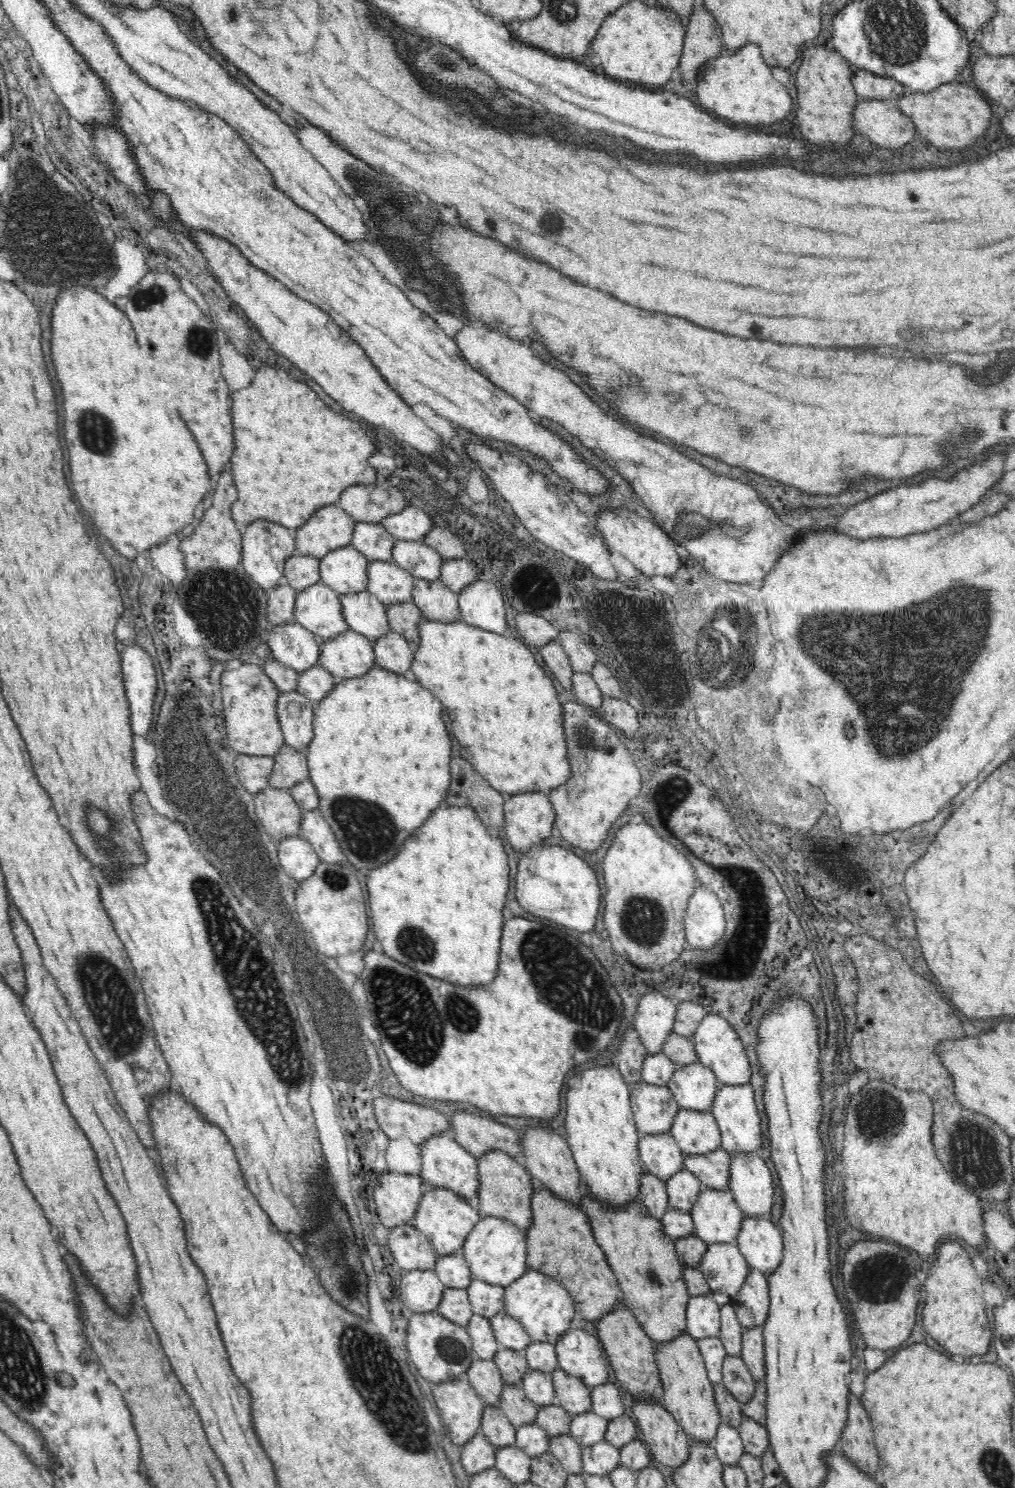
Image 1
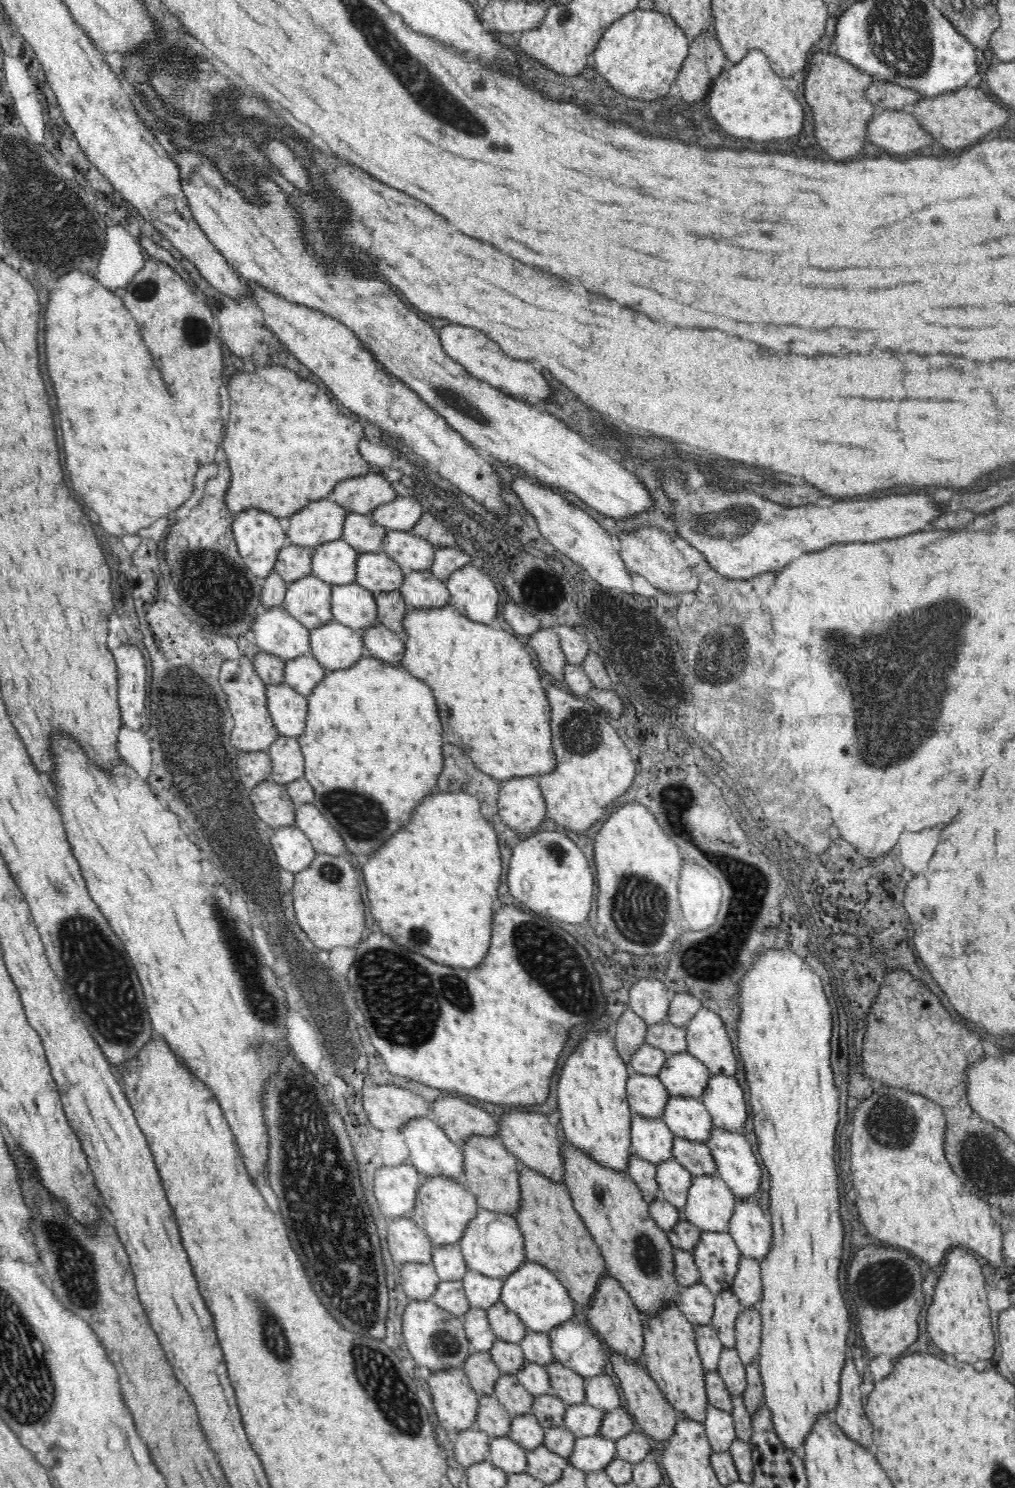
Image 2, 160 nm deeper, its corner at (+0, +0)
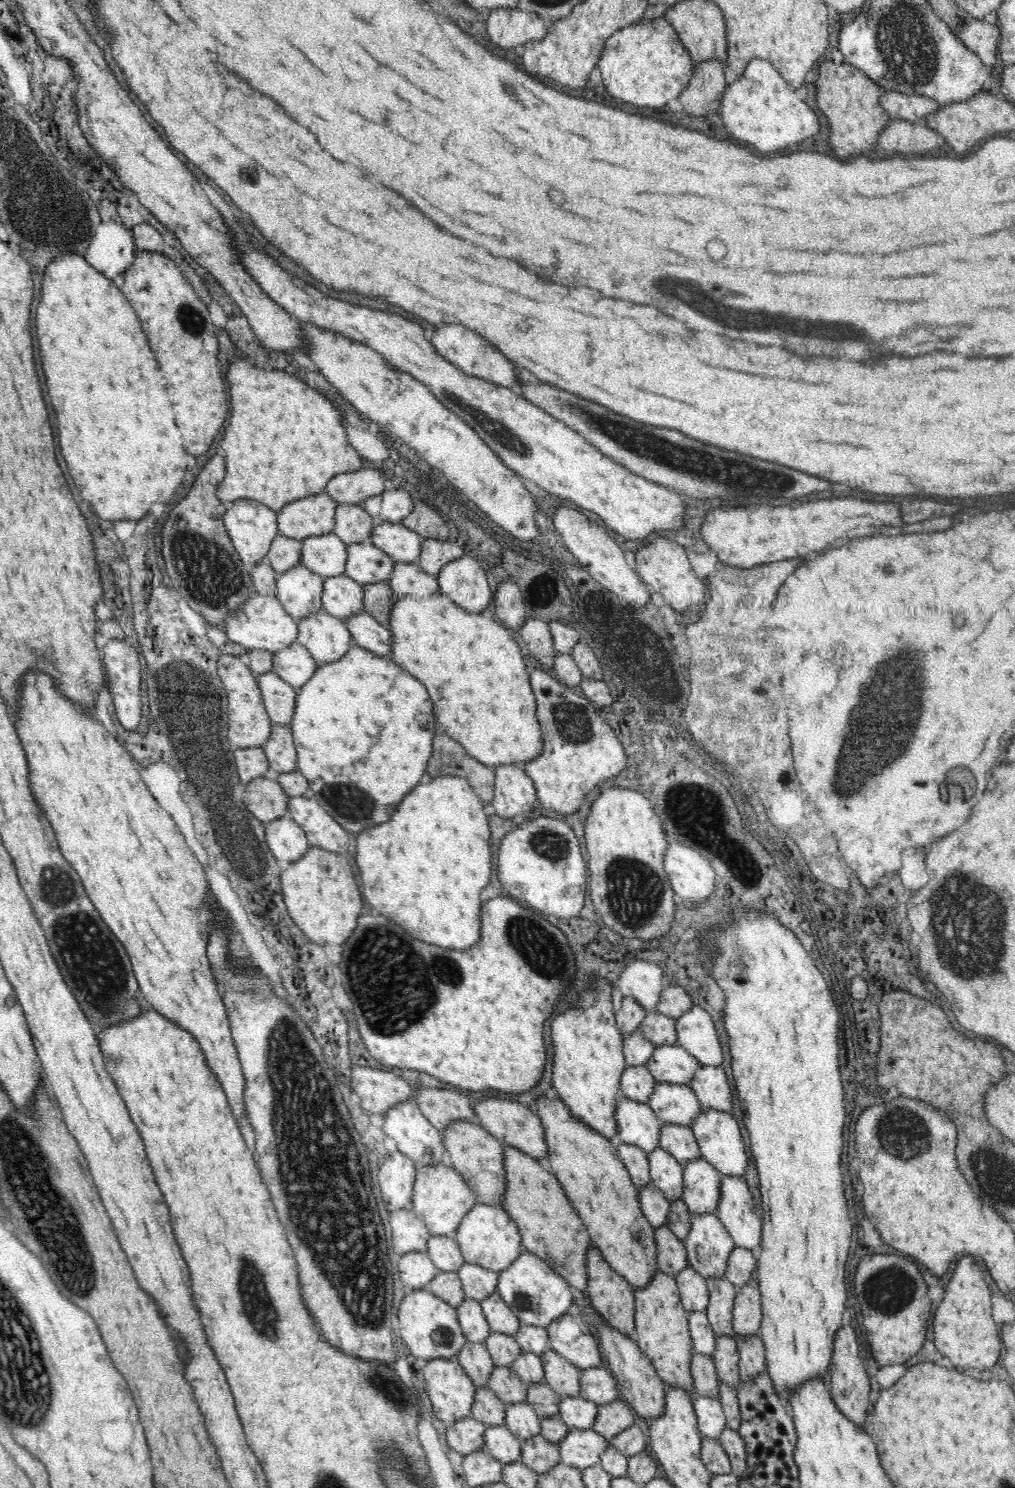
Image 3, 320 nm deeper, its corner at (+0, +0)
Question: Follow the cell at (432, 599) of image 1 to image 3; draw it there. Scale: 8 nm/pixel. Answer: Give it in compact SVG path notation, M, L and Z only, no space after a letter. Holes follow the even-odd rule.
M392 562L392 574L387 581L393 596L430 596L439 592L436 577L424 572L415 562Z

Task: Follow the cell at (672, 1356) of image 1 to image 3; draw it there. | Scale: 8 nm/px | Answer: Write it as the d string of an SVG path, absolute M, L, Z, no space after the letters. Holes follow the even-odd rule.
M658 1270L644 1286L634 1286L634 1332L630 1336L651 1360L658 1376L669 1386L683 1388L695 1397L690 1375L693 1346L688 1328L687 1311L679 1297L675 1278Z

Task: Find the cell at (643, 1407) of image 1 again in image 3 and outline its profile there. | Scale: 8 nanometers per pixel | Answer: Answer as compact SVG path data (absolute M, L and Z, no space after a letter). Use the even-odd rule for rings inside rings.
M589 1298L586 1299L586 1302L586 1304L581 1304L583 1306L582 1314L590 1316L591 1322L598 1329L600 1335L599 1348L602 1350L603 1357L607 1358L606 1367L616 1379L620 1399L629 1404L636 1416L648 1419L662 1414L665 1404L665 1382L658 1376L651 1360L630 1336L626 1336L621 1330L609 1324L597 1310L594 1310Z

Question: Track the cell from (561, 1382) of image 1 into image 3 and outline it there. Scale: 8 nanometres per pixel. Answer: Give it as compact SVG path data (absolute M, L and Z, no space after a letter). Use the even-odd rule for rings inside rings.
M547 1348L540 1354L544 1371L544 1382L548 1383L561 1397L580 1395L582 1370L568 1362L556 1351Z

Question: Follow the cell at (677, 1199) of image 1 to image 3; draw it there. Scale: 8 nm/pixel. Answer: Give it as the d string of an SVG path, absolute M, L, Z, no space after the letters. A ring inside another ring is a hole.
M657 1147L647 1154L648 1171L652 1184L670 1200L681 1198L683 1165L668 1152Z

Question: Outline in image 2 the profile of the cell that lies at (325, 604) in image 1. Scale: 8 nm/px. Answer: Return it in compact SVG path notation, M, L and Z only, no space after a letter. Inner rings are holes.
M314 574L286 584L284 608L308 630L333 620L330 612L331 585Z

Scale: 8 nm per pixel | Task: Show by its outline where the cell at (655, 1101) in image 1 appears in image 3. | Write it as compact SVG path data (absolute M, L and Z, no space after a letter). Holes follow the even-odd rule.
M646 1065L624 1066L624 1072L620 1076L620 1090L623 1096L636 1102L648 1102L648 1096L654 1090L654 1076Z

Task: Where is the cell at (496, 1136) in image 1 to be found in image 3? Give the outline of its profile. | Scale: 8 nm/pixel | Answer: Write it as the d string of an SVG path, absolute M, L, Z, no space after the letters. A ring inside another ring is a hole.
M418 1086L413 1089L414 1100L420 1113L438 1130L444 1131L453 1121L480 1124L471 1102L464 1094L451 1089Z

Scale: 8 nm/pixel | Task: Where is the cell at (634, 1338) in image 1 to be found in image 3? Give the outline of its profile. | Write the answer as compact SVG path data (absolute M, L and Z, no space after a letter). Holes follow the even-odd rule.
M593 1244L587 1250L586 1272L588 1280L585 1291L589 1294L594 1310L597 1310L609 1324L621 1330L626 1336L631 1336L634 1332L635 1318L633 1286L608 1265L608 1261Z

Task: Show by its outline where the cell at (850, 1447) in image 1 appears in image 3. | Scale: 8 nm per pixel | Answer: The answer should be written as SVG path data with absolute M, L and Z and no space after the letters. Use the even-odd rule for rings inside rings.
M850 1323L840 1324L840 1328L834 1334L832 1340L832 1356L830 1366L826 1374L830 1382L830 1391L836 1407L844 1416L847 1416L854 1424L861 1426L866 1420L866 1407L868 1406L868 1394L870 1392L870 1378L864 1369L864 1362L860 1358L860 1346L856 1332Z

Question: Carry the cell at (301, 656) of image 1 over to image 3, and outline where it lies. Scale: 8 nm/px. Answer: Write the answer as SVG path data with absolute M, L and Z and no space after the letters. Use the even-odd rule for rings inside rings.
M252 592L246 602L240 606L240 610L232 612L224 618L224 627L221 628L230 641L245 649L258 649L272 654L282 648L291 646L297 642L298 625L282 606L282 603L273 594L260 594Z

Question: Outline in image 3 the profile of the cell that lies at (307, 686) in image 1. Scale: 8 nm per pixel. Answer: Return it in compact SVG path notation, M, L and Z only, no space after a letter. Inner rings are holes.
M298 642L273 654L273 671L282 680L299 689L314 674L318 664L309 650Z

